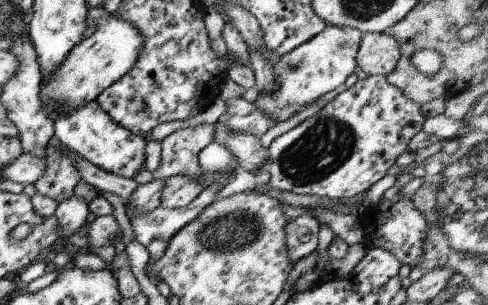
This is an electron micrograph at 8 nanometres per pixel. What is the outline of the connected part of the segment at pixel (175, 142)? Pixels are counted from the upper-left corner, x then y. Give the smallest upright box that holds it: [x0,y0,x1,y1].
[131,123,214,185]

